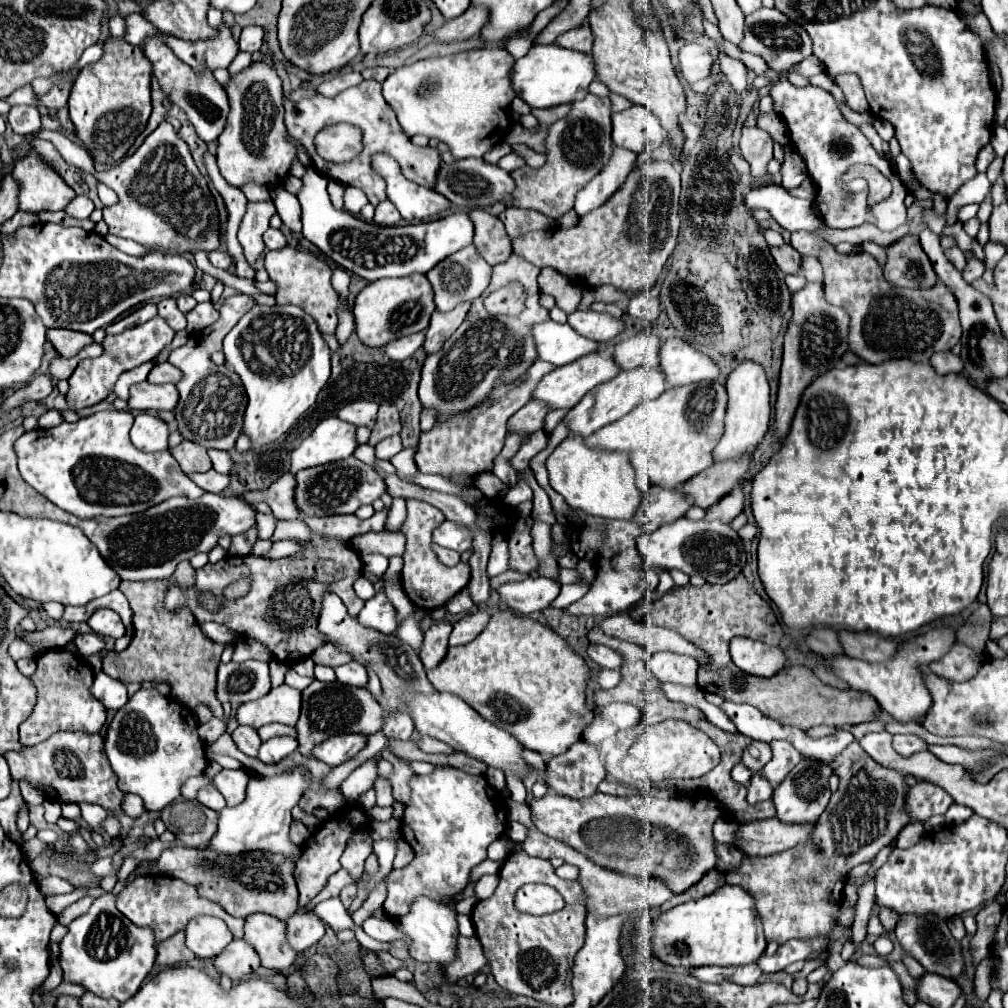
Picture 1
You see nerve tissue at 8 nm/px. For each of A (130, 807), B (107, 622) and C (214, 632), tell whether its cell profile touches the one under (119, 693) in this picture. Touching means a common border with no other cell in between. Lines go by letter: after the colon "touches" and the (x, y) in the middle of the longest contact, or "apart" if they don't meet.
A: apart
B: apart
C: apart

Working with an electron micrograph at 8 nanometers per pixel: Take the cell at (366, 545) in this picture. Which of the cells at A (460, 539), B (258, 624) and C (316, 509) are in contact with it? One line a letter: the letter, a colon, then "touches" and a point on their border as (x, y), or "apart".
A: apart
B: touches (360, 535)
C: apart

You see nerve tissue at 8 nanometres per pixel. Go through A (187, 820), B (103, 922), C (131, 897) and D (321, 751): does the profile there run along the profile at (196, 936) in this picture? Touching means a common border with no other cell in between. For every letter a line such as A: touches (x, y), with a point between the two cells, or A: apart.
A: apart
B: apart
C: touches (221, 919)
D: apart

